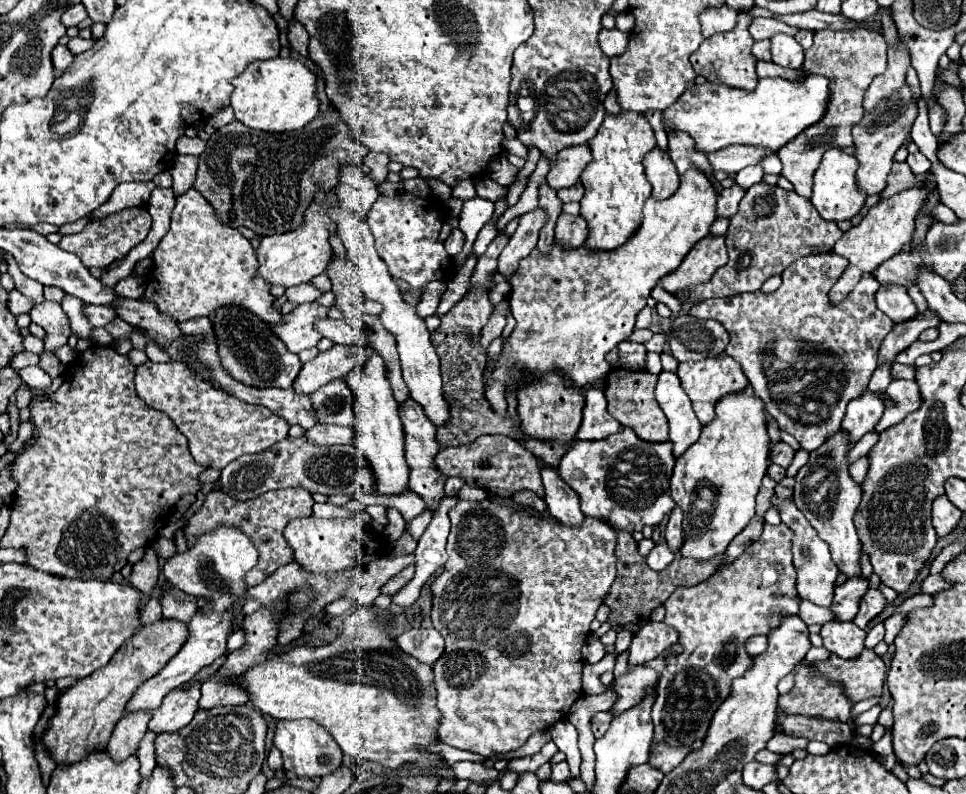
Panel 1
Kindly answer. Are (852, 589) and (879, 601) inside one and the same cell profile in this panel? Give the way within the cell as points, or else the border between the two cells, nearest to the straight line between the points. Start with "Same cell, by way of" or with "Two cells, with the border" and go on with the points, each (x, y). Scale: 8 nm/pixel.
Two cells, with the border (853, 621), (853, 618), (855, 618), (857, 612), (859, 611), (860, 601), (863, 599), (863, 596), (867, 593), (869, 587)

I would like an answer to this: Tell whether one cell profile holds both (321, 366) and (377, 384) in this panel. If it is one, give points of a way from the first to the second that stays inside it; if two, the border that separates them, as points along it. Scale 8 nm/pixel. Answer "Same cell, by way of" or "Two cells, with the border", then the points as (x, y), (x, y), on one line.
Two cells, with the border (344, 378), (350, 371), (361, 369), (366, 364), (368, 358), (368, 350), (366, 346)

